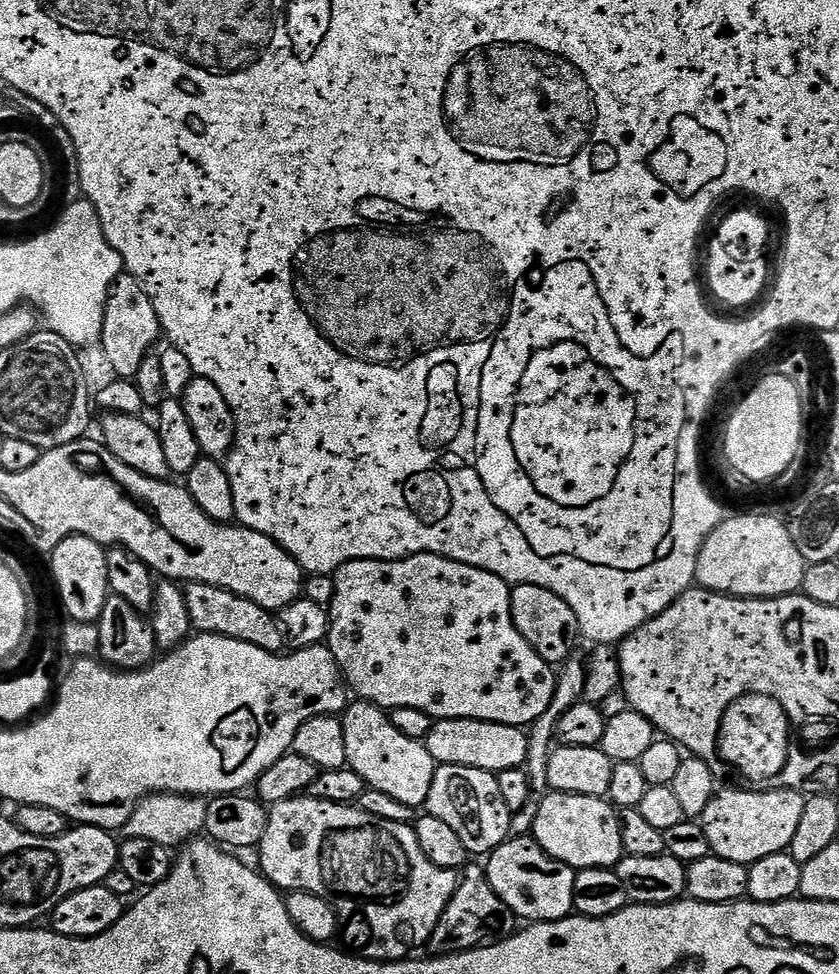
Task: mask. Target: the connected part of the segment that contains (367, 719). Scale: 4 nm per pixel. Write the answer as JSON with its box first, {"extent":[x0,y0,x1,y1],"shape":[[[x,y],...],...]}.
{"extent":[341,700,425,772],"shape":[[[366,700],[351,701],[341,720],[345,735],[348,768],[357,772],[420,772],[420,748],[425,741],[412,738],[388,718],[389,713]]]}

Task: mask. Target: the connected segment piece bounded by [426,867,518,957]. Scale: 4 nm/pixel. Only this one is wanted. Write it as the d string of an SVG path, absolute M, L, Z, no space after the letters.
M483 867L468 868L459 877L456 892L450 898L438 926L427 937L426 944L433 957L453 956L459 952L469 952L475 948L485 948L497 944L517 931L518 917L494 894L488 881L488 873Z

